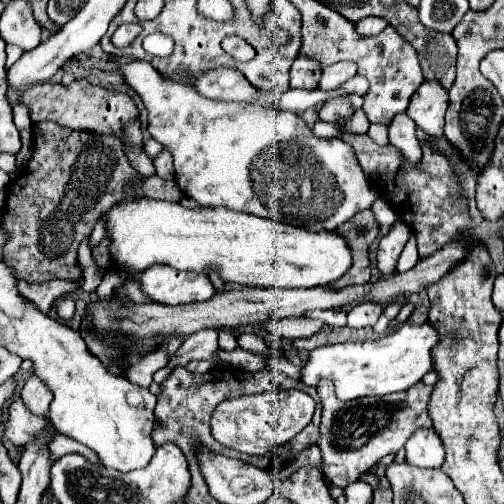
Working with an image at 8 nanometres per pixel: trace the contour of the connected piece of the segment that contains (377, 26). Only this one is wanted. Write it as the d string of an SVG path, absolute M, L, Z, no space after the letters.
M375 16L373 18L363 18L363 20L357 22L357 32L363 34L363 36L375 36L375 34L383 32L385 28L387 28L385 20L375 18Z

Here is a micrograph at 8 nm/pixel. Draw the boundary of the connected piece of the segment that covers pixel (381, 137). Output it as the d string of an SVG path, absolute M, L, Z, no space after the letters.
M371 124L367 135L377 144L385 146L389 144L388 127L382 124Z

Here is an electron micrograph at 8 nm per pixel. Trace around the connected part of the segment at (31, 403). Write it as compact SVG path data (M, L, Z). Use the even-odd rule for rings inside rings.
M31 374L23 386L21 398L25 402L25 406L37 414L37 416L47 416L49 414L49 404L53 400L53 394L49 392L49 388L45 384L41 384L41 380Z

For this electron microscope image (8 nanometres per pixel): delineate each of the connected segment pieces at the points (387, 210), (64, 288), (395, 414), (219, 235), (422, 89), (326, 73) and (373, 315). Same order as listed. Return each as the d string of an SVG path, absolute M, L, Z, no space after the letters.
M377 198L377 200L373 202L371 212L373 212L373 216L375 216L375 220L377 220L379 226L393 226L395 220L397 220L397 214L395 214L395 212L391 210L391 206L389 206L385 200L381 200L381 198Z
M19 280L17 288L19 288L21 296L35 302L47 314L59 298L63 298L71 292L77 292L79 282L77 280L49 280L49 282L41 282L41 284L29 284L25 280Z
M321 380L317 386L319 398L323 402L321 436L317 446L323 454L325 476L335 484L345 488L357 482L363 472L369 472L375 462L387 454L399 452L407 438L419 428L431 428L429 420L429 396L435 386L415 384L405 392L395 392L389 396L365 396L357 400L337 400L331 380Z
M135 198L107 210L105 228L111 236L111 258L127 272L141 272L153 264L169 264L177 270L195 272L207 272L217 266L221 270L221 278L233 284L261 288L315 288L337 282L353 264L351 246L337 230L309 230L227 208L187 210L181 204L165 200Z
M425 80L411 96L407 116L429 136L443 136L445 110L447 110L447 90L441 88L437 80Z
M337 62L323 70L319 88L325 92L337 90L341 84L345 84L347 80L351 80L355 76L355 70L357 70L357 66L353 62Z
M361 302L353 306L347 314L349 328L373 328L383 312L383 306L377 302Z

